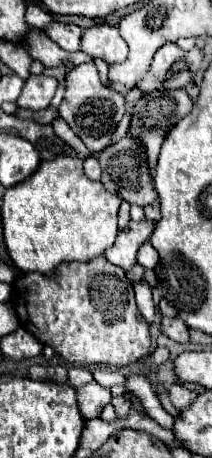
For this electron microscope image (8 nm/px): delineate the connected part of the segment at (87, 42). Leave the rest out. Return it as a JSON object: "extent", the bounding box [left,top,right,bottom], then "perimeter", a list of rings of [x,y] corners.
{"extent":[81,24,127,64],"perimeter":[[[109,24],[91,26],[83,32],[81,50],[91,58],[101,58],[107,64],[117,64],[127,56],[127,44],[119,30]]]}

